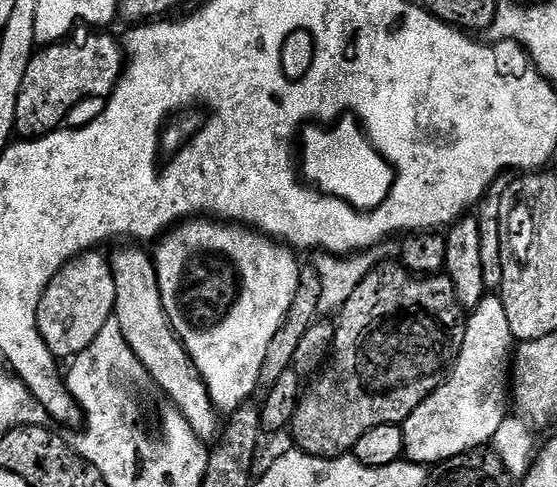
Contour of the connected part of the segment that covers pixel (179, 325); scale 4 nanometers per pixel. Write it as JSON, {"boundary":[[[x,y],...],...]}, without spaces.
{"boundary":[[[203,215],[181,221],[169,229],[159,238],[156,247],[154,260],[158,287],[162,291],[162,307],[166,307],[178,339],[198,367],[216,409],[221,414],[231,415],[251,398],[248,397],[251,393],[257,392],[258,371],[262,371],[266,347],[270,347],[270,339],[274,339],[280,329],[286,311],[290,311],[294,291],[298,291],[301,262],[296,262],[297,254],[289,246],[275,242],[263,233]]]}

